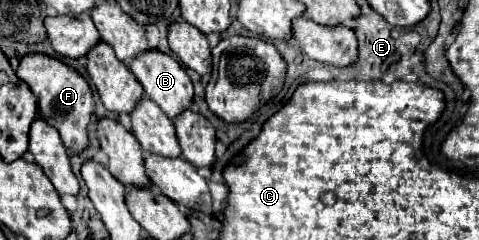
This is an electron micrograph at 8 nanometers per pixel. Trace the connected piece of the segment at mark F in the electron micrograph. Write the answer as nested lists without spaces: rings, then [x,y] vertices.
[[[28,54],[20,60],[18,76],[30,86],[32,94],[38,100],[38,110],[44,122],[54,126],[62,140],[64,146],[68,148],[70,156],[82,154],[88,146],[88,124],[92,122],[94,116],[94,98],[88,82],[70,66],[60,62],[58,58],[50,58],[46,54]]]

